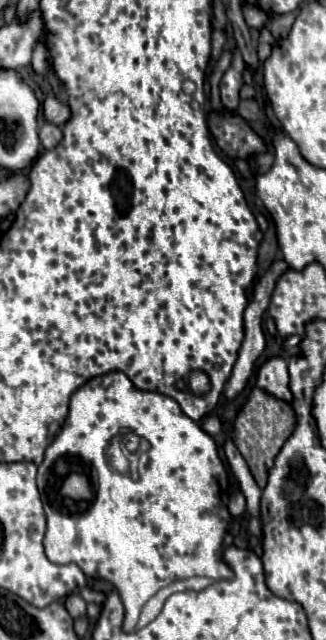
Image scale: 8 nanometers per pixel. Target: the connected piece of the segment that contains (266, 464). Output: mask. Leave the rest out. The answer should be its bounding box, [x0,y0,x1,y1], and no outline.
[234,387,296,489]

